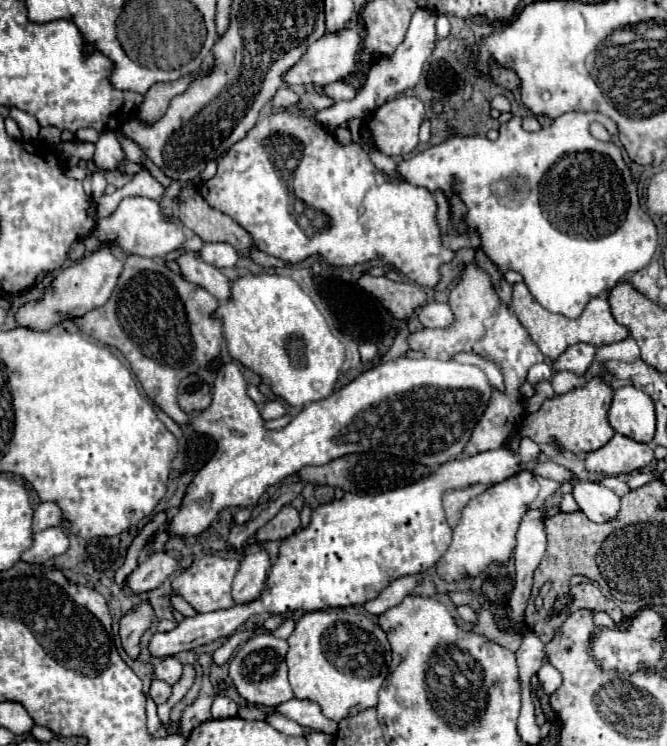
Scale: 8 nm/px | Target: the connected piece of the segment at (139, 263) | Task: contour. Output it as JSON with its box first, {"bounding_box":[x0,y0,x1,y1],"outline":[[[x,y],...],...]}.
{"bounding_box":[75,256,223,426],"outline":[[[129,256],[109,302],[75,318],[75,324],[97,342],[121,350],[145,394],[179,426],[189,426],[191,416],[177,404],[177,384],[181,378],[219,356],[223,328],[219,320],[211,318],[217,304],[215,296],[197,284],[183,280],[181,274],[171,272],[165,264]]]}

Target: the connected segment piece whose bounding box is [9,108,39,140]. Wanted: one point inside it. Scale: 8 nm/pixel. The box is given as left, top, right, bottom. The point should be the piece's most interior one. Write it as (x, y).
(29, 126)

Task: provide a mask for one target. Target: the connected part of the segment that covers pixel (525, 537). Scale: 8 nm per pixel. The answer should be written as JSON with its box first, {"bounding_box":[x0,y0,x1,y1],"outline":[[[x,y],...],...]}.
{"bounding_box":[507,510,545,622],"outline":[[[529,510],[517,532],[517,548],[515,548],[515,588],[507,602],[507,612],[515,622],[523,622],[523,612],[531,594],[533,570],[539,566],[545,552],[545,530],[543,530],[543,512]]]}

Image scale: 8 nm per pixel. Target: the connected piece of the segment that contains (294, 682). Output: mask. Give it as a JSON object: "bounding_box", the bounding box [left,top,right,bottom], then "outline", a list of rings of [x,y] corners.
{"bounding_box":[285,608,391,722],"outline":[[[345,608],[321,610],[321,612],[305,612],[297,624],[293,634],[287,638],[289,652],[285,662],[289,666],[289,684],[293,688],[295,698],[313,700],[323,708],[323,714],[335,722],[343,716],[367,710],[377,704],[377,694],[389,674],[391,664],[391,646],[383,628],[367,614],[347,612]]]}

